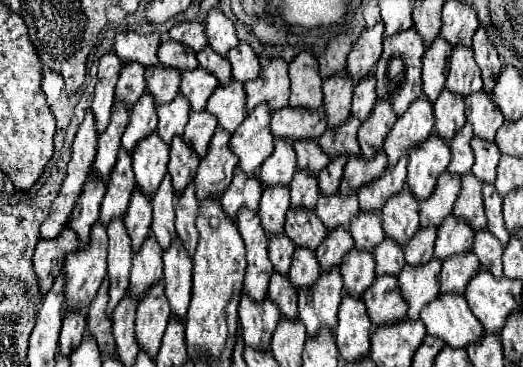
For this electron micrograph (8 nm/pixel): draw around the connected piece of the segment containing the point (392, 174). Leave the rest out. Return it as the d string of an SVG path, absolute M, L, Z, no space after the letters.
M403 156L393 168L385 168L383 176L373 180L373 184L365 184L359 194L361 210L375 210L379 212L387 198L401 192L407 178L407 156Z

